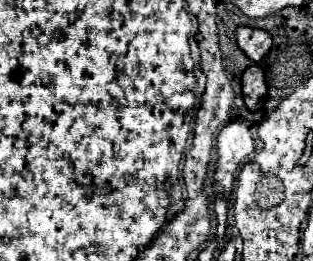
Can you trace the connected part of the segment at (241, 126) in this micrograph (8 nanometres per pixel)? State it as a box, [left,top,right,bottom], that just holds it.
[215,122,255,192]

